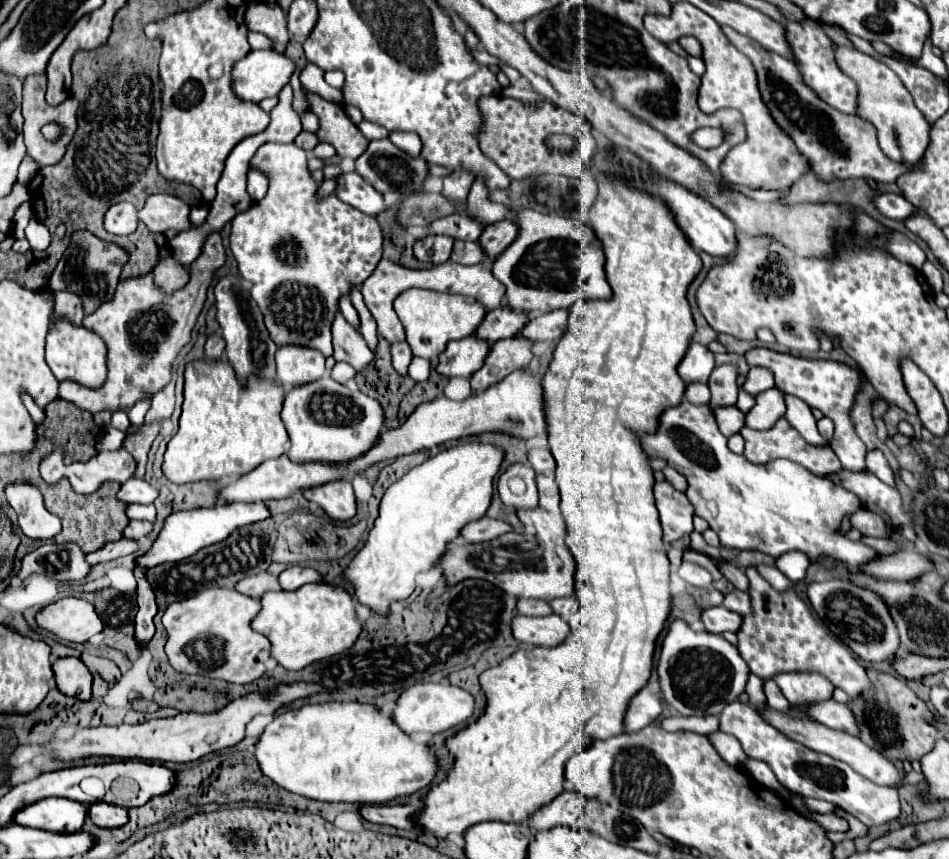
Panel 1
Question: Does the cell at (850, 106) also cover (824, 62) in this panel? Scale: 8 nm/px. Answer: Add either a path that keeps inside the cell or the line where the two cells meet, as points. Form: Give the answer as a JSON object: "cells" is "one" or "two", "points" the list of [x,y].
{"cells":"one","points":[[842,107]]}

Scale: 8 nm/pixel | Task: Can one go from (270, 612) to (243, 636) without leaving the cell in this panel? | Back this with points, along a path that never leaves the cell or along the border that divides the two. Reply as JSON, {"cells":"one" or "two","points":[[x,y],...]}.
{"cells":"two","points":[[260,600],[260,611],[252,622],[249,623],[249,627],[254,632],[268,638],[271,644],[269,649],[270,660]]}

